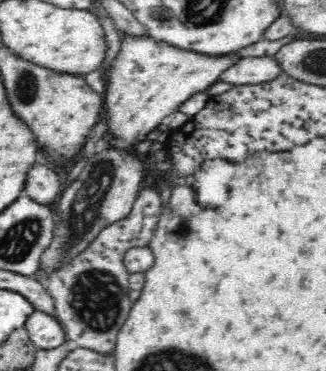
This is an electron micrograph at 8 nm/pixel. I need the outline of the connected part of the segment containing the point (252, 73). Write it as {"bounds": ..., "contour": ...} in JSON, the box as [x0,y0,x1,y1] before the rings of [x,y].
{"bounds":[219,57,282,86],"contour":[[[242,57],[225,70],[219,80],[233,86],[256,86],[274,80],[282,73],[280,65],[272,57]]]}

